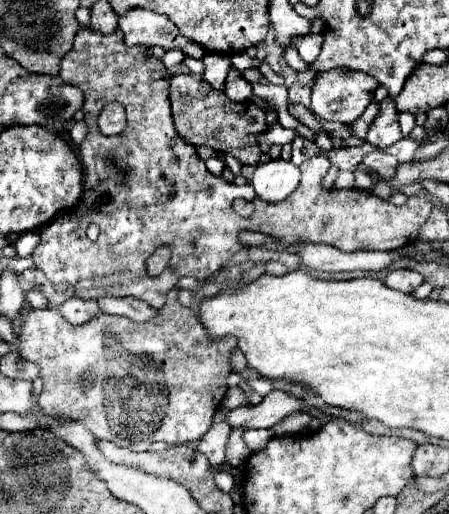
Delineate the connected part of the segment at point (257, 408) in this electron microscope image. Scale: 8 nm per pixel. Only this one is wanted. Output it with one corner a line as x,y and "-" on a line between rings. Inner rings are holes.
274,389
262,399
260,405
238,407
228,411
228,423
232,427
244,427
244,429
262,429
262,427
268,429
280,423
284,417
304,411
308,411
308,405
302,399
288,395
280,389

